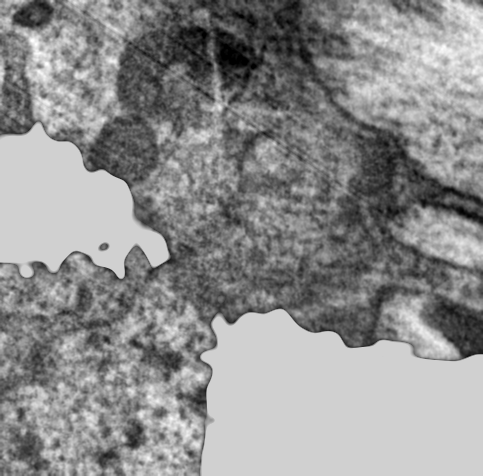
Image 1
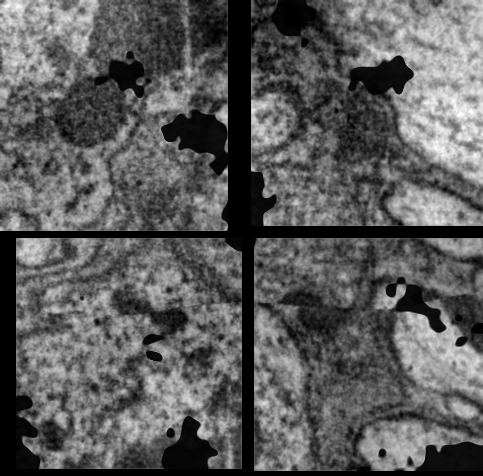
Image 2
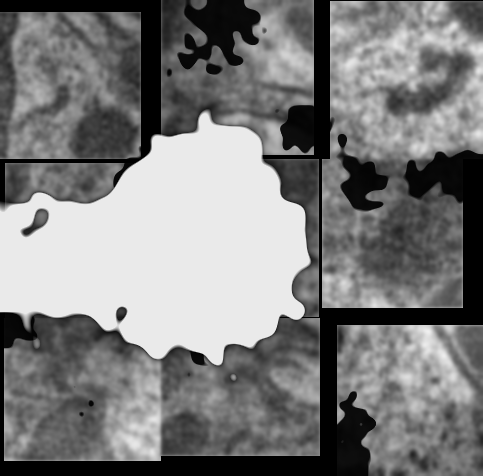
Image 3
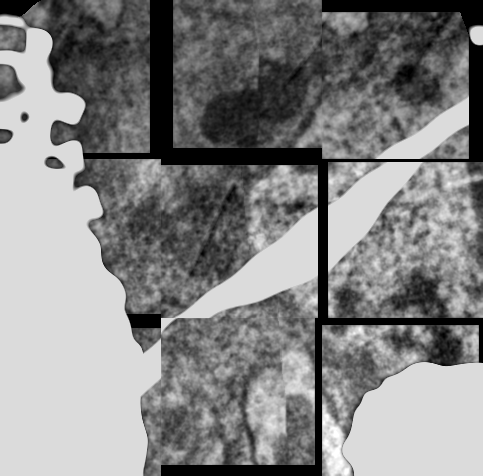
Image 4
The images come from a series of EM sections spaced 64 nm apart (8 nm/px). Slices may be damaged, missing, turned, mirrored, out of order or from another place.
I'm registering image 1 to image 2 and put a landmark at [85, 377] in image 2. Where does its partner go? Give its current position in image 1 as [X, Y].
[83, 425]

